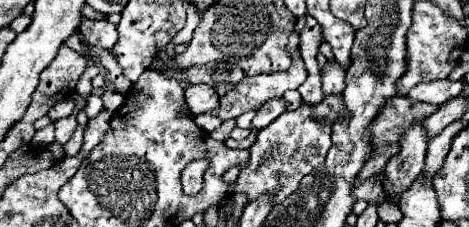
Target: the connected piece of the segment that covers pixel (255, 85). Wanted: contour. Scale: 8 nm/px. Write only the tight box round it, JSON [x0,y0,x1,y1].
[217,31,307,121]

